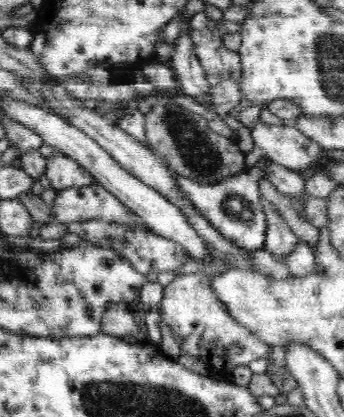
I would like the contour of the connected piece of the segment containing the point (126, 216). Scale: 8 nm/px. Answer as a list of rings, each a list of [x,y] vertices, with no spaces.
[[[98,183],[61,190],[50,207],[56,224],[102,219],[123,226],[148,228],[144,220]]]

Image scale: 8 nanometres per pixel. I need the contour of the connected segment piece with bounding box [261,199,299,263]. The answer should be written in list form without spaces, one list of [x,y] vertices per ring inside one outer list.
[[[261,199],[261,203],[262,209],[266,213],[268,224],[263,248],[284,263],[286,256],[299,243],[298,237],[293,234],[293,231],[289,228],[289,225],[278,210],[276,210],[272,202],[268,199]]]

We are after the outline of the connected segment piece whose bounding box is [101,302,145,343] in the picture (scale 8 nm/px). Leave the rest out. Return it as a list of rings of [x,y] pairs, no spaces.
[[[111,302],[103,314],[101,332],[120,338],[134,336],[142,343],[145,335],[140,332],[132,310],[124,303]]]

